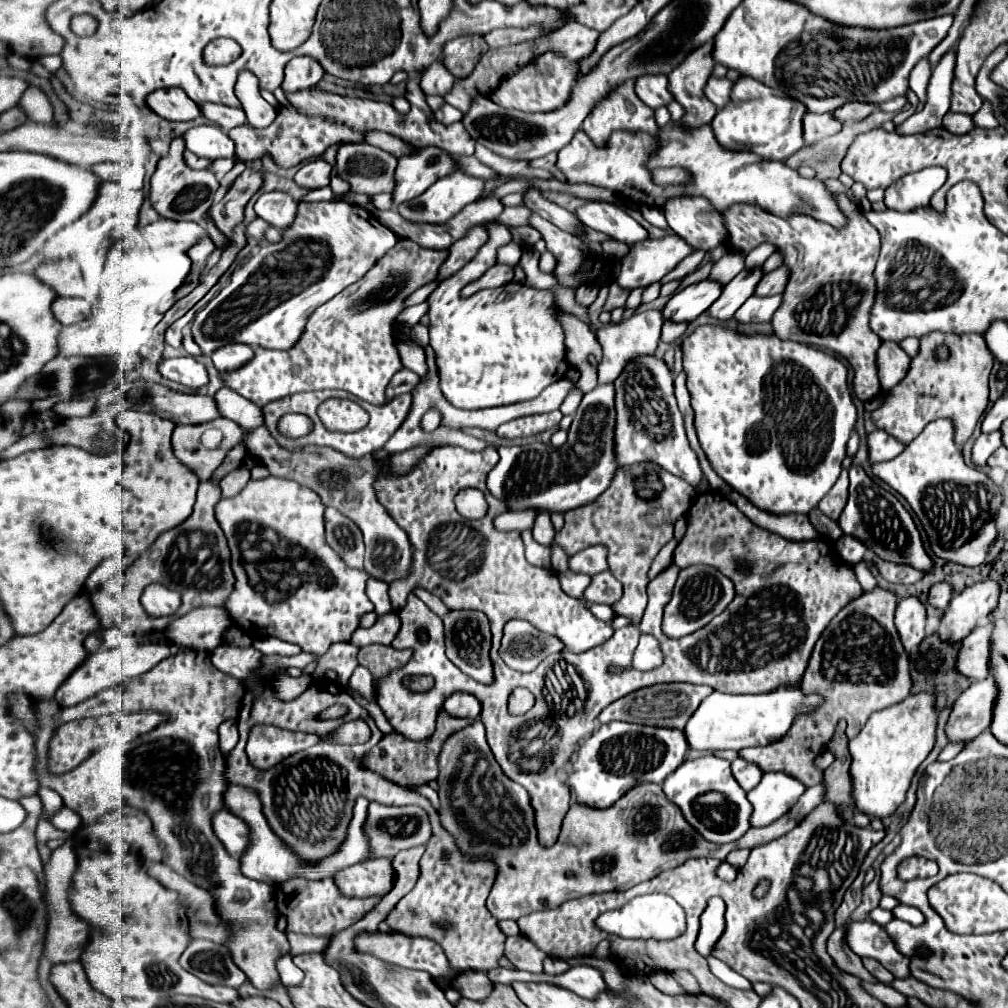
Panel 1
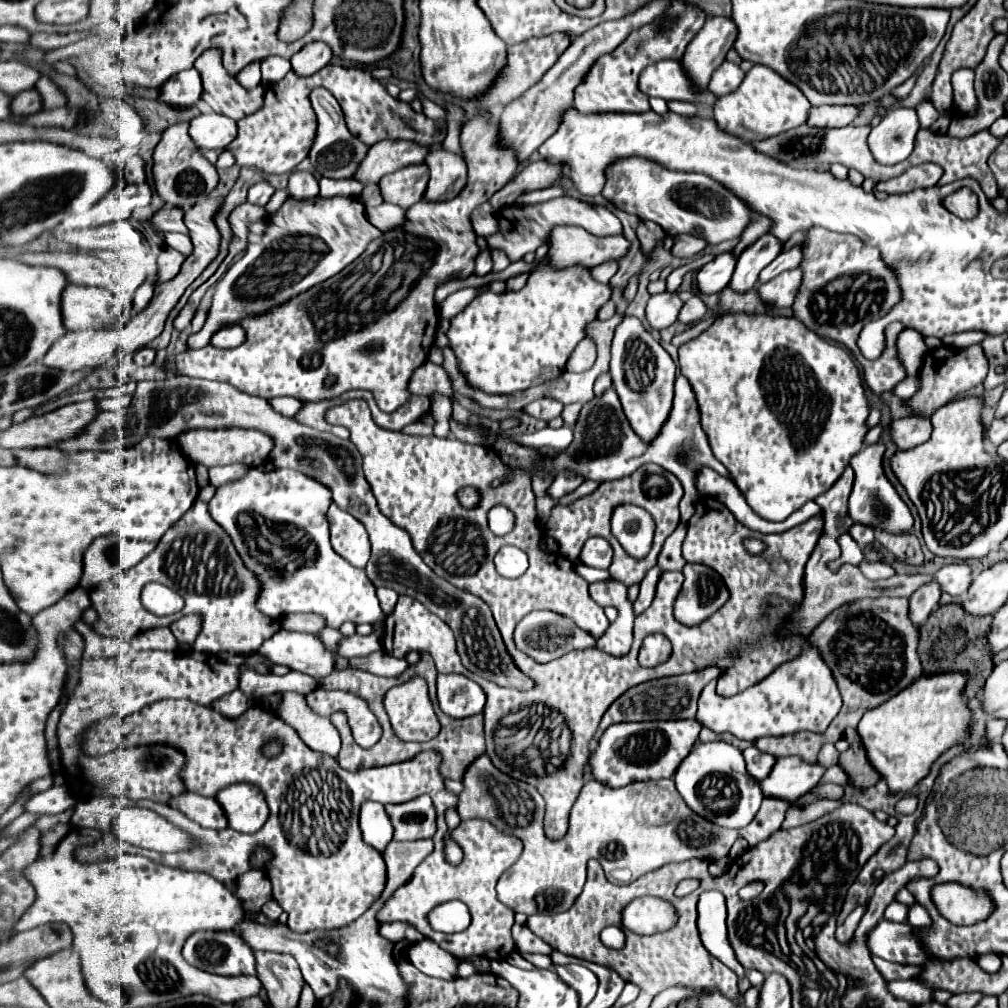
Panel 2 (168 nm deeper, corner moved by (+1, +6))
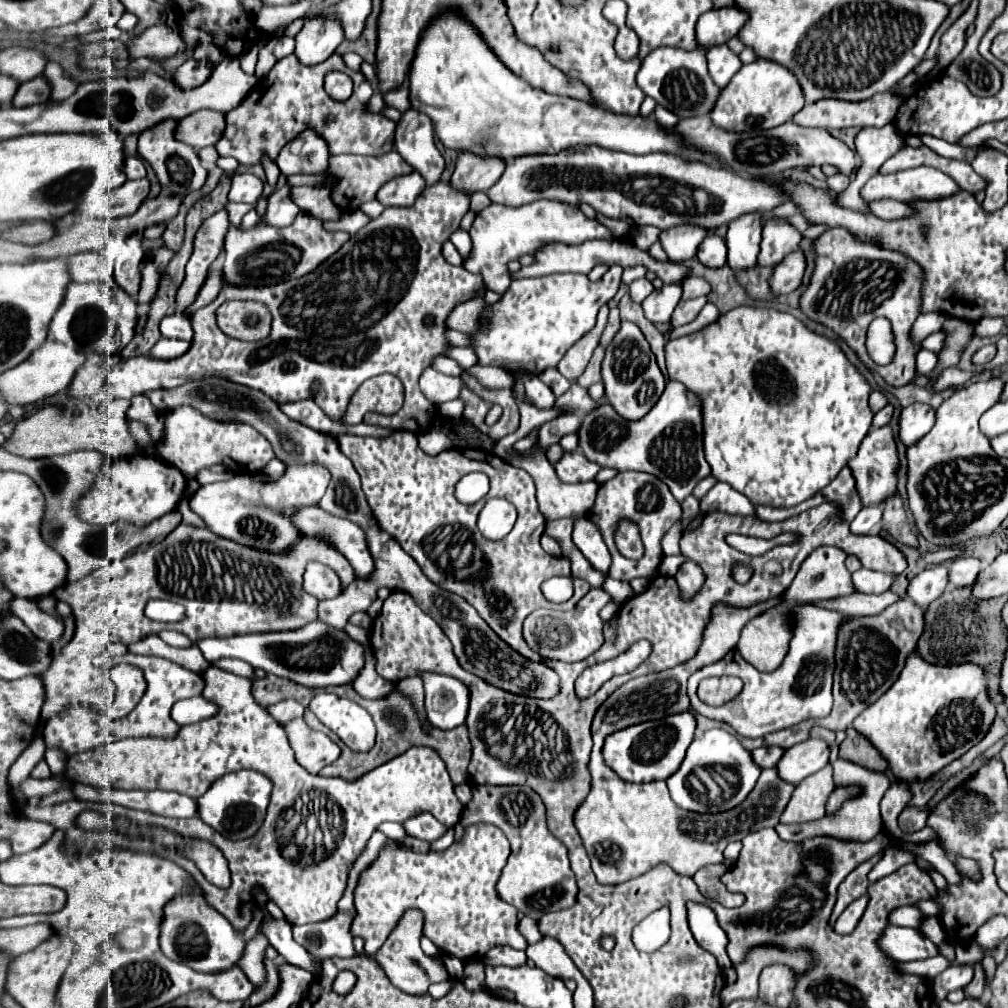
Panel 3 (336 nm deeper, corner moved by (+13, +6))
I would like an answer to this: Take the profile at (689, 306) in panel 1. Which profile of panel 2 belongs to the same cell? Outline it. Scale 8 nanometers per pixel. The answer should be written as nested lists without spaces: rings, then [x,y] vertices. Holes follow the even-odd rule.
[[[722,253],[714,257],[698,271],[698,291],[702,295],[720,293],[730,283],[734,267],[736,267],[736,257],[732,253]]]

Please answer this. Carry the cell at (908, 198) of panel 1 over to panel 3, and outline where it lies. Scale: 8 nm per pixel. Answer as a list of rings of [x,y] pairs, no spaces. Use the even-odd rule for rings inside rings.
[[[914,167],[890,175],[876,173],[862,187],[860,195],[866,203],[880,199],[896,201],[936,201],[956,195],[960,187],[954,179],[932,167]]]

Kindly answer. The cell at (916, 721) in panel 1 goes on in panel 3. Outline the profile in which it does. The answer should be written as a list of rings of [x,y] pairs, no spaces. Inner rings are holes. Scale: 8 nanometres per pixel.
[[[916,651],[906,659],[906,667],[902,669],[898,681],[858,719],[854,719],[852,727],[856,731],[862,731],[870,739],[870,743],[876,743],[876,747],[886,755],[890,769],[894,777],[898,779],[928,779],[960,755],[964,755],[968,749],[972,749],[978,739],[982,739],[996,717],[996,705],[988,697],[988,685],[984,677],[984,669],[976,663],[962,663],[962,665],[932,665],[926,659],[922,659]]]

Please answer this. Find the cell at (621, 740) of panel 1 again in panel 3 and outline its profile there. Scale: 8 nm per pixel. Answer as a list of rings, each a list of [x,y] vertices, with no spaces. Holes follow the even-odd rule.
[[[690,711],[670,715],[660,725],[656,725],[656,721],[646,721],[626,727],[622,731],[616,731],[614,735],[608,735],[604,745],[604,761],[624,781],[646,783],[646,781],[668,779],[682,765],[686,749],[694,739],[694,729],[696,729],[696,717]],[[662,727],[668,727],[668,733],[662,733]]]

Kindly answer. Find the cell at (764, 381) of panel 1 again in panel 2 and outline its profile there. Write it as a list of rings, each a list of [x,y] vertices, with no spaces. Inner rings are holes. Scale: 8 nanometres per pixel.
[[[746,313],[720,315],[696,339],[684,343],[678,353],[680,353],[680,359],[678,359],[680,373],[690,381],[690,385],[694,389],[694,395],[696,395],[696,401],[700,407],[700,423],[702,423],[704,433],[708,435],[708,443],[712,447],[712,453],[730,471],[734,483],[738,485],[738,489],[746,497],[746,503],[760,517],[764,517],[768,521],[784,521],[788,515],[798,511],[798,507],[802,507],[806,501],[812,501],[818,495],[822,495],[824,491],[828,491],[834,485],[834,481],[842,475],[850,457],[862,449],[862,439],[868,431],[864,421],[870,413],[870,407],[868,407],[868,399],[864,395],[858,367],[844,347],[840,347],[836,343],[828,343],[826,339],[814,335],[798,319],[794,319],[794,317],[770,317],[770,315],[746,315]]]

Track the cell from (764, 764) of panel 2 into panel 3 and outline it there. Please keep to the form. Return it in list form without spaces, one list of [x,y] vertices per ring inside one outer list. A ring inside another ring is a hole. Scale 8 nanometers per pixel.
[[[760,747],[760,749],[754,749],[752,751],[752,757],[754,761],[758,763],[758,767],[776,767],[776,763],[780,761],[780,757],[784,755],[784,749],[782,747]]]

